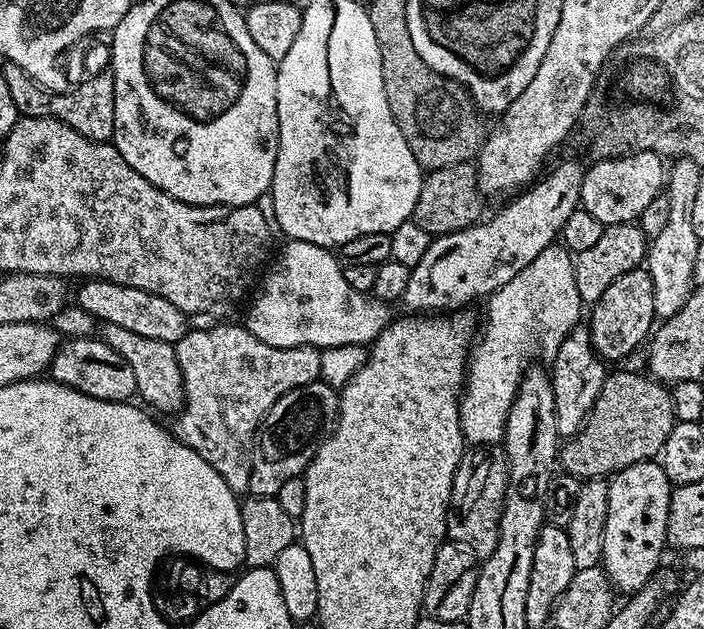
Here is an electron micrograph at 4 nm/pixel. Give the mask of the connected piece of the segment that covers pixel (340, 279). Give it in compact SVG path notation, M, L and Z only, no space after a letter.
M288 240L285 245L277 256L275 253L267 269L268 277L267 272L263 277L264 285L263 280L259 285L260 297L257 298L256 304L248 308L248 332L254 334L254 338L279 348L310 346L323 350L334 346L371 345L390 323L389 305L367 292L354 290L354 286L346 282L341 261L329 249L301 240Z

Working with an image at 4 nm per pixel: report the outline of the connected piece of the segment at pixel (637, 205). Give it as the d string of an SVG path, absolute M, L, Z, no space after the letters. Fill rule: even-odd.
M632 152L613 160L597 160L591 166L584 173L580 203L605 226L633 223L666 184L666 164L656 152Z

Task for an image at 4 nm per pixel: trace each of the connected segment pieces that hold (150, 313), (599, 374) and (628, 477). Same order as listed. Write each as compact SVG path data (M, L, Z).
M95 278L87 279L81 284L83 285L78 290L76 304L101 323L125 327L133 334L142 334L142 338L158 338L158 342L173 346L190 331L189 317L182 310L178 310L174 302L158 298L158 294Z
M577 326L558 346L558 354L550 361L550 375L554 390L554 426L558 426L561 438L576 435L576 431L588 419L590 410L604 385L605 361L592 349L592 336L587 327Z
M643 460L634 466L626 466L626 470L615 473L608 480L608 509L606 526L602 534L602 567L617 593L637 592L639 588L646 586L648 580L657 575L661 567L660 555L668 544L668 519L673 487L674 485L666 478L664 467L656 460Z

